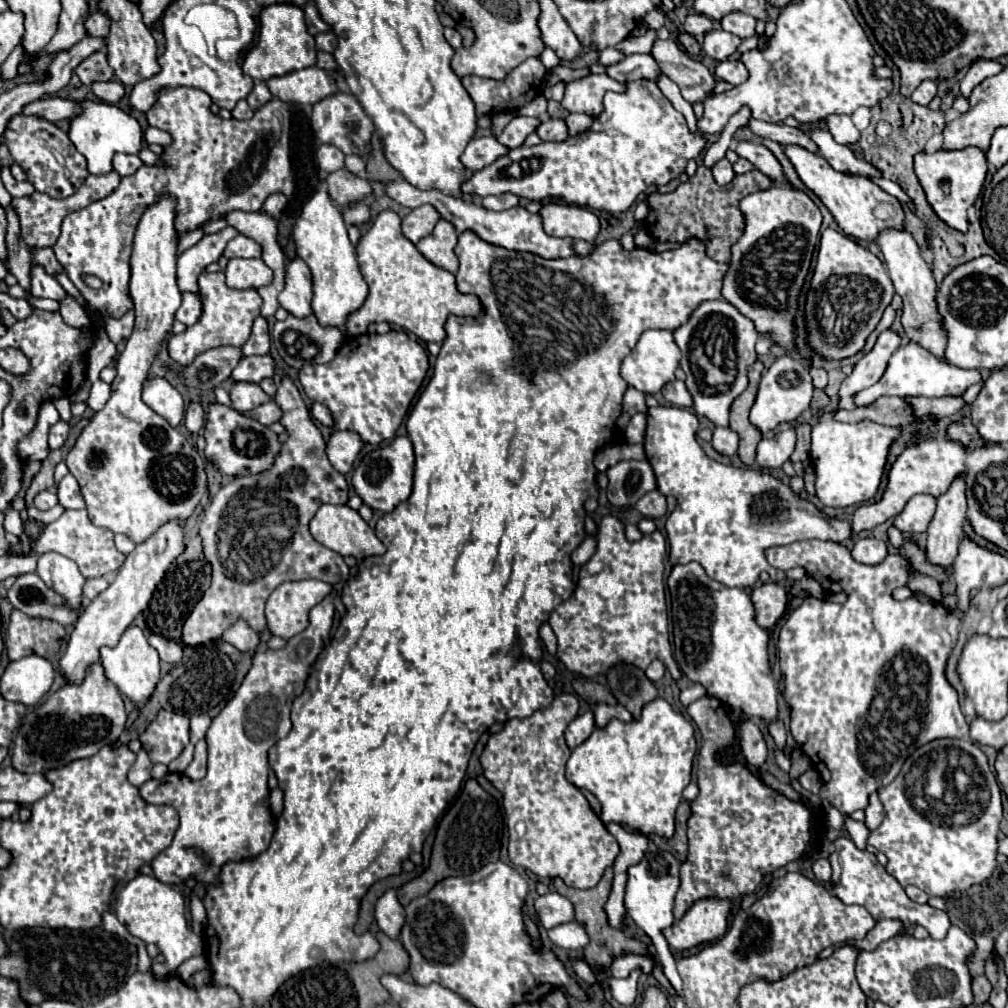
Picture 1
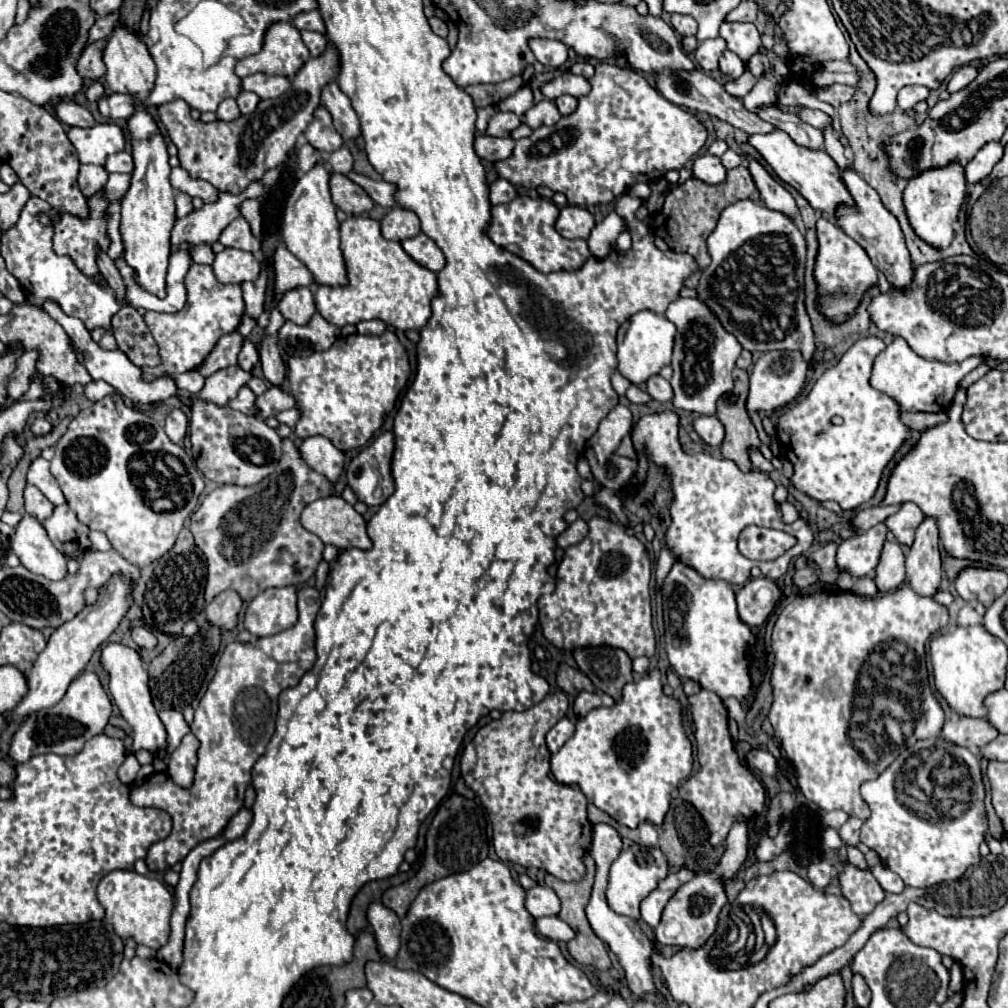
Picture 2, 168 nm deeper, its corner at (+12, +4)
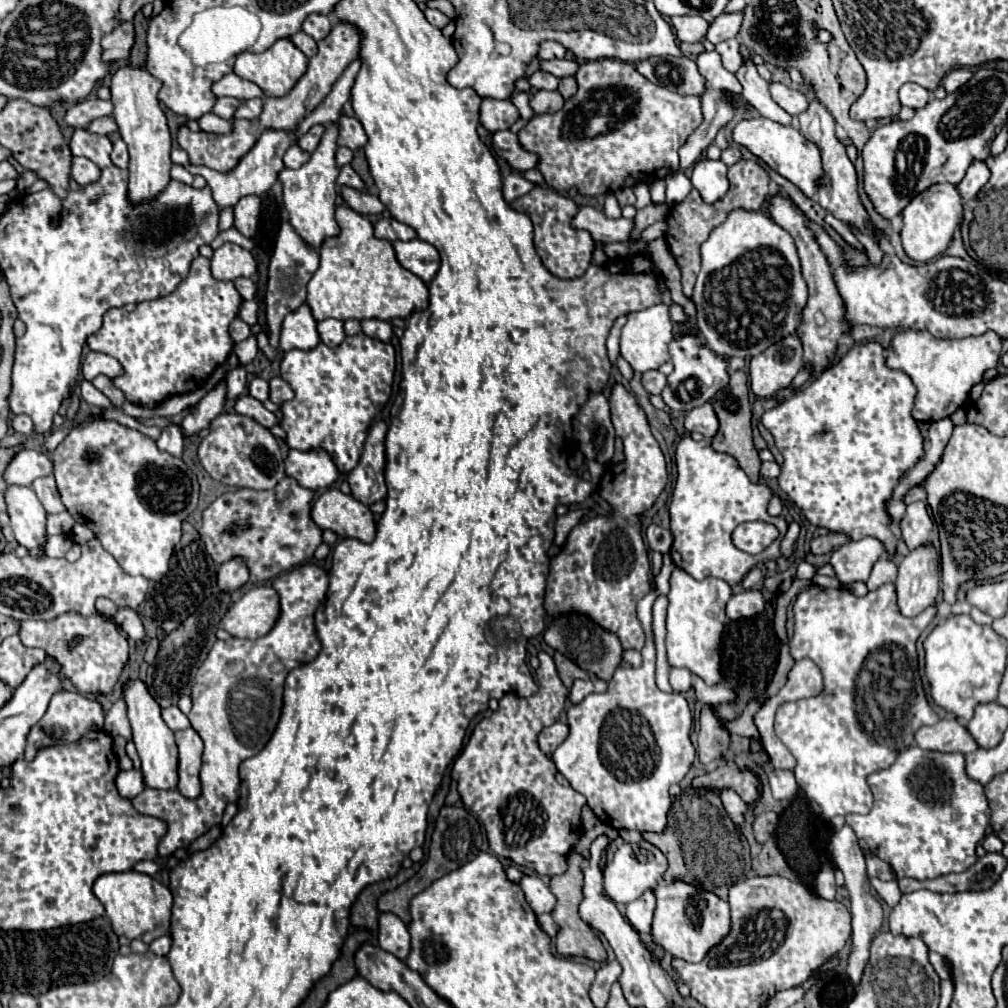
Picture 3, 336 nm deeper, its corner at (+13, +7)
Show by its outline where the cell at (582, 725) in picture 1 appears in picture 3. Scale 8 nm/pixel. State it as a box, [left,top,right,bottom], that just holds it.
[538,721,568,755]

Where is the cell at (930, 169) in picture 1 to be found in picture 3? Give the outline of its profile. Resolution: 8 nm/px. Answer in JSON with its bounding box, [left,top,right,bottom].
[902,185,962,263]

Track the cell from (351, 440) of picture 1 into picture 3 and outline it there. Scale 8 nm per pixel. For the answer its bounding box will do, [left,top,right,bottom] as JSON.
[284,449,340,491]

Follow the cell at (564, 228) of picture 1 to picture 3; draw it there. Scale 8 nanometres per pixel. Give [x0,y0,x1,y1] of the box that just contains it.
[574,207,634,243]

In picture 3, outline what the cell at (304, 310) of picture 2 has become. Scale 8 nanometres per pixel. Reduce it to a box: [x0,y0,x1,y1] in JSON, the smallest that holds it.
[280,305,320,351]

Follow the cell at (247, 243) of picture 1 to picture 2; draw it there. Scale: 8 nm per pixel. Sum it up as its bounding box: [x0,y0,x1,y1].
[219,218,261,252]

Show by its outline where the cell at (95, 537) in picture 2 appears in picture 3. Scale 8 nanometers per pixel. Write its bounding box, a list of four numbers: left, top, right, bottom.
[72,523,94,543]

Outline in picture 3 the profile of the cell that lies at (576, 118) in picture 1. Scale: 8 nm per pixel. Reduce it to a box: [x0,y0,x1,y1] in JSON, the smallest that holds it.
[558,75,576,99]

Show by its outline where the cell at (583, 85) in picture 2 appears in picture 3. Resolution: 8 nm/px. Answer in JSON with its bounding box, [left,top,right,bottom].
[528,71,558,91]

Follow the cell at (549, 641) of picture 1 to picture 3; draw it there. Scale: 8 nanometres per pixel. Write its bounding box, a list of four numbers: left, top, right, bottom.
[452,651,586,877]

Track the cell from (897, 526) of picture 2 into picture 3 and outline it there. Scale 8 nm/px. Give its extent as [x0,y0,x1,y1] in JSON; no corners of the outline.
[900,501,932,549]

